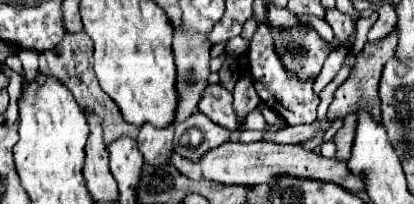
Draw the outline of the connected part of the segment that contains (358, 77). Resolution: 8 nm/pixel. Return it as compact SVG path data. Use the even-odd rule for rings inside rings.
M394 29L392 33L386 35L386 39L380 39L376 43L366 43L364 49L356 55L356 67L350 73L350 77L336 89L334 93L334 101L330 103L327 119L334 121L334 117L346 117L352 111L358 111L358 107L368 107L372 111L372 115L376 117L376 121L382 125L382 113L380 113L380 97L378 97L378 83L380 83L380 73L384 63L396 53L396 45L398 45L398 29Z

